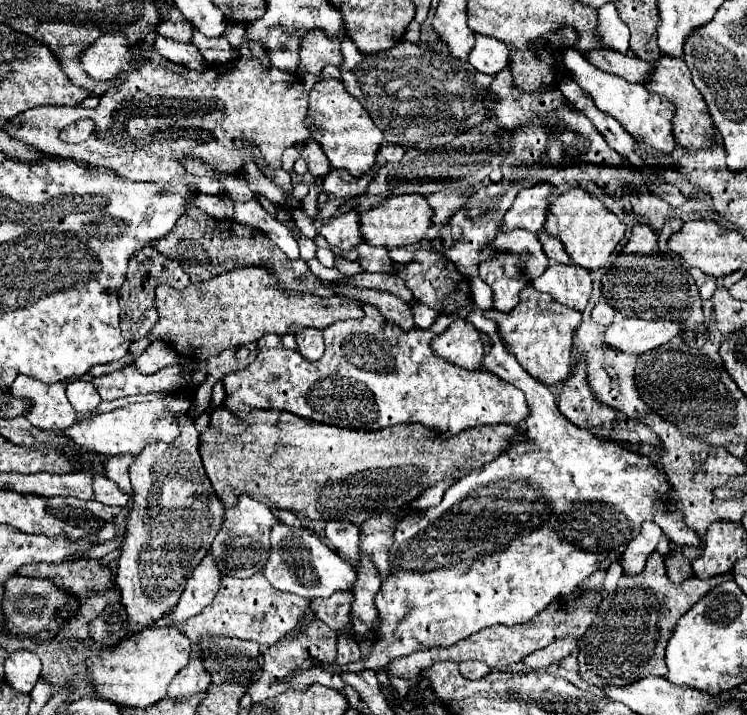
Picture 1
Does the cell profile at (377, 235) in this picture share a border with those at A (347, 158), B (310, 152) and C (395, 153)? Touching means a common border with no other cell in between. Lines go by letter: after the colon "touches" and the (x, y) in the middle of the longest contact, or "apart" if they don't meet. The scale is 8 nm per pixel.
A: apart
B: apart
C: apart

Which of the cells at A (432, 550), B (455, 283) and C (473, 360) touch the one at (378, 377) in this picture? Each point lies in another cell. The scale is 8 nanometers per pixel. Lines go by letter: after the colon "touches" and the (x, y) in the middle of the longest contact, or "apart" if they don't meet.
A: touches (512, 386)
B: touches (447, 313)
C: touches (446, 359)

